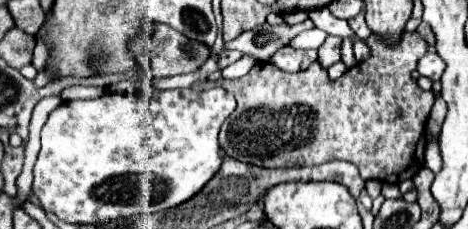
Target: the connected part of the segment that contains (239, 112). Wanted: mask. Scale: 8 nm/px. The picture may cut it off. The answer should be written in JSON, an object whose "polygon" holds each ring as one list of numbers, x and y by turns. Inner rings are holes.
{"polygon":[[404,31,396,45,386,43,386,39,376,34,368,37,366,43,372,49,372,57,354,65,336,81,328,79,326,69,320,67,318,61,300,73,280,71,272,67,272,63,260,61,240,79,216,83,200,81,194,83,192,89,202,91,216,85,234,93,238,105,222,125,220,145,238,161,258,167,304,167,320,165,330,159,344,159,358,167,364,181,376,179,398,185,404,179,412,179,424,167,424,125,434,103,434,93,420,89,412,77,412,71,428,47,416,31]]}

